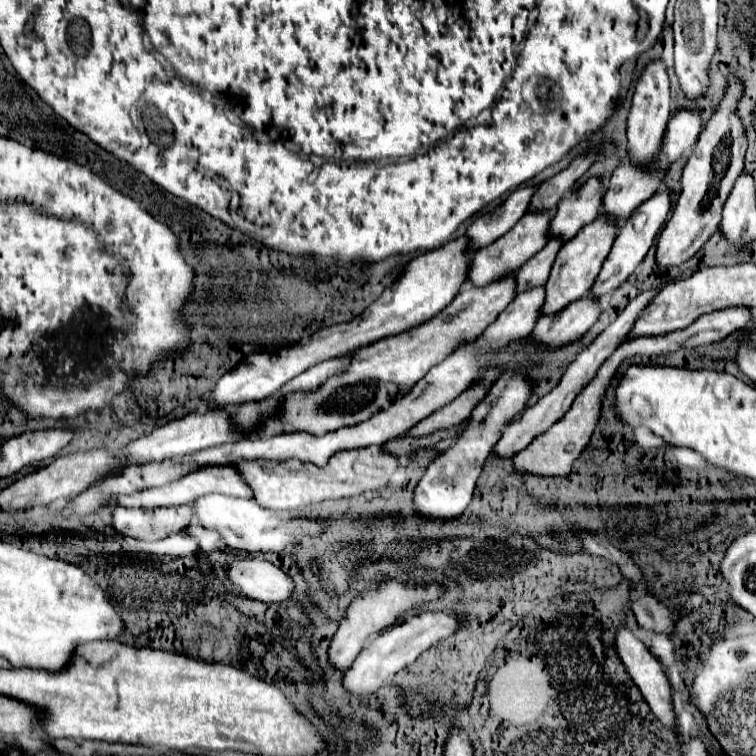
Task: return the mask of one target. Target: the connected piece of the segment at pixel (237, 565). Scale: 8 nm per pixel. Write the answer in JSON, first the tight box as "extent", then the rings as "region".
{"extent":[229,559,295,603],"region":[[[239,559],[229,565],[229,577],[241,595],[263,603],[281,603],[291,599],[295,581],[283,569],[261,559]]]}

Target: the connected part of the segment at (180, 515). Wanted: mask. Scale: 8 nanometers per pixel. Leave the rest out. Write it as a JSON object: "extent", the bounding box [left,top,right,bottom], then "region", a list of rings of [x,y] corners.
{"extent":[113,505,193,541],"region":[[[117,505],[113,513],[113,525],[119,533],[141,539],[161,541],[171,533],[177,533],[193,523],[193,507],[157,507],[157,509],[127,509]]]}

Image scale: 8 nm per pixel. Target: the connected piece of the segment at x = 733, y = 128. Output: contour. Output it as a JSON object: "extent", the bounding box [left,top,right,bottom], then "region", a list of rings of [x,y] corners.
{"extent":[655,83,747,269],"region":[[[733,83],[727,89],[727,95],[721,101],[719,109],[713,113],[705,129],[699,133],[697,145],[681,173],[681,193],[675,201],[669,221],[659,233],[655,263],[661,269],[687,263],[703,249],[709,237],[719,229],[723,203],[727,201],[727,195],[731,193],[737,177],[743,173],[743,159],[747,149],[745,129],[739,117],[735,115],[735,103],[739,97],[741,97],[741,85]]]}

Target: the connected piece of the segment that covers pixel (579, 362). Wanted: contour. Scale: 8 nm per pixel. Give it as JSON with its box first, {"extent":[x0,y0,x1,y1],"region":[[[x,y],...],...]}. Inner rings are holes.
{"extent":[493,291,653,457],"region":[[[645,291],[645,293],[637,295],[637,297],[625,307],[625,311],[623,311],[583,353],[577,355],[577,359],[569,365],[569,369],[565,371],[565,375],[563,375],[563,379],[559,381],[559,385],[557,385],[551,393],[547,393],[545,397],[541,397],[533,407],[525,409],[523,415],[521,415],[521,419],[517,419],[517,421],[513,421],[511,425],[505,427],[501,441],[493,447],[493,453],[495,453],[497,457],[513,457],[513,455],[517,455],[517,453],[523,451],[537,435],[545,433],[547,427],[551,427],[555,421],[559,421],[559,419],[569,411],[573,399],[575,399],[575,397],[579,395],[579,391],[593,379],[593,375],[597,373],[597,369],[601,367],[601,363],[625,341],[627,331],[631,329],[631,325],[635,323],[635,319],[637,319],[639,313],[645,309],[645,305],[649,303],[651,297],[653,297],[653,291]]]}

